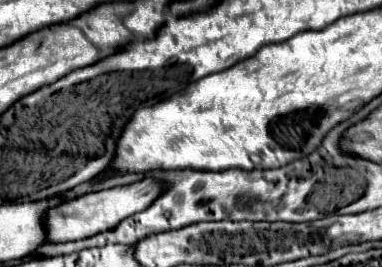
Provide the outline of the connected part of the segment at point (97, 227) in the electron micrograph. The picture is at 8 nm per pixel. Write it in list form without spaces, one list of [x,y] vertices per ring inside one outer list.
[[[143,177],[141,181],[135,181],[131,185],[111,187],[111,189],[87,193],[77,199],[65,201],[63,205],[59,205],[47,213],[47,241],[49,243],[75,241],[75,239],[97,235],[99,231],[113,229],[119,221],[127,219],[129,215],[145,211],[165,189],[167,189],[167,185],[163,181],[153,179],[153,177]]]

